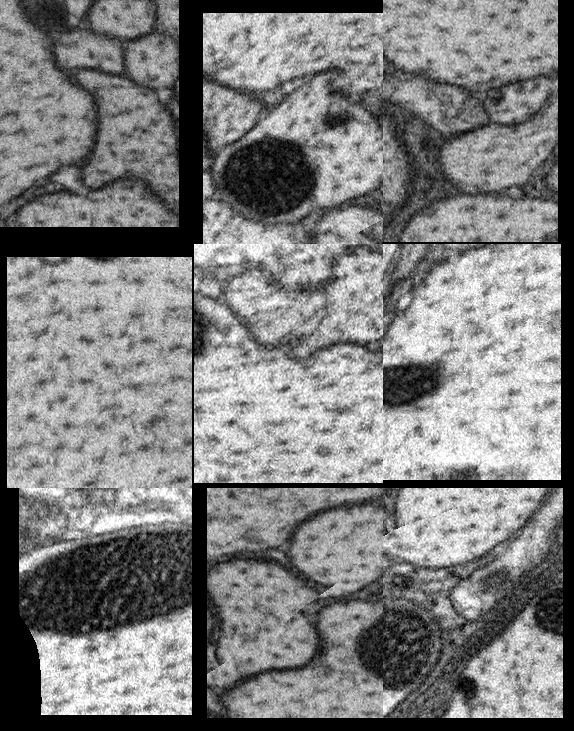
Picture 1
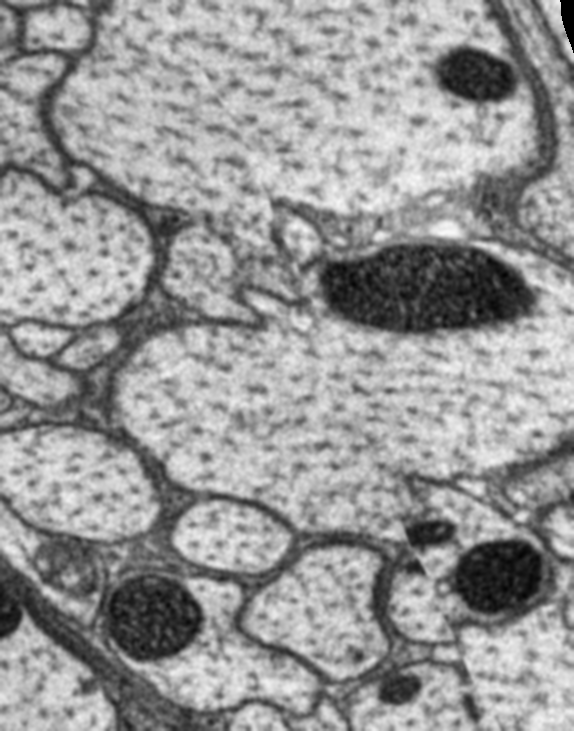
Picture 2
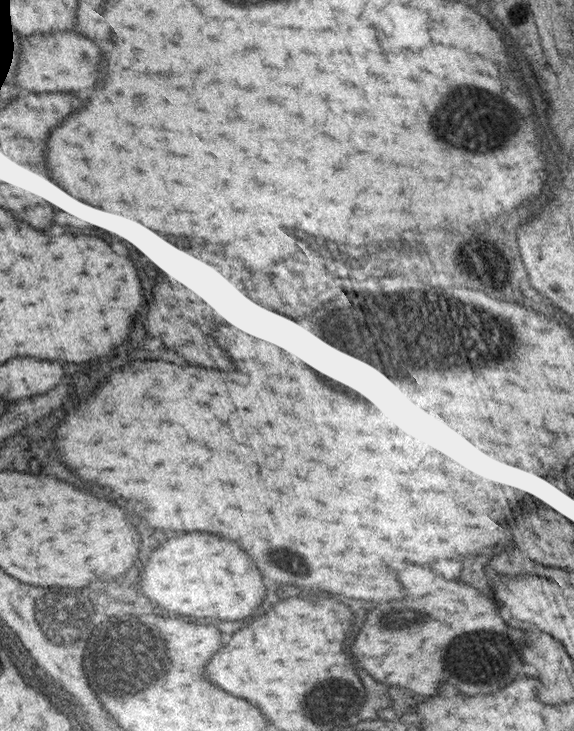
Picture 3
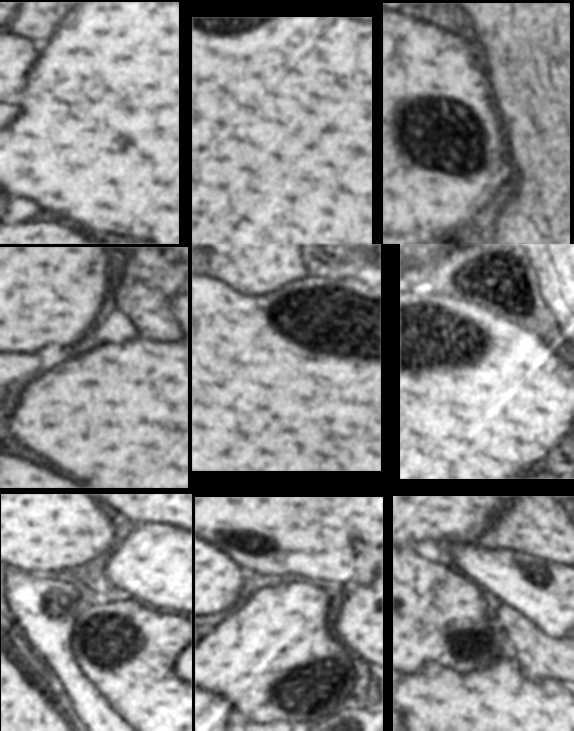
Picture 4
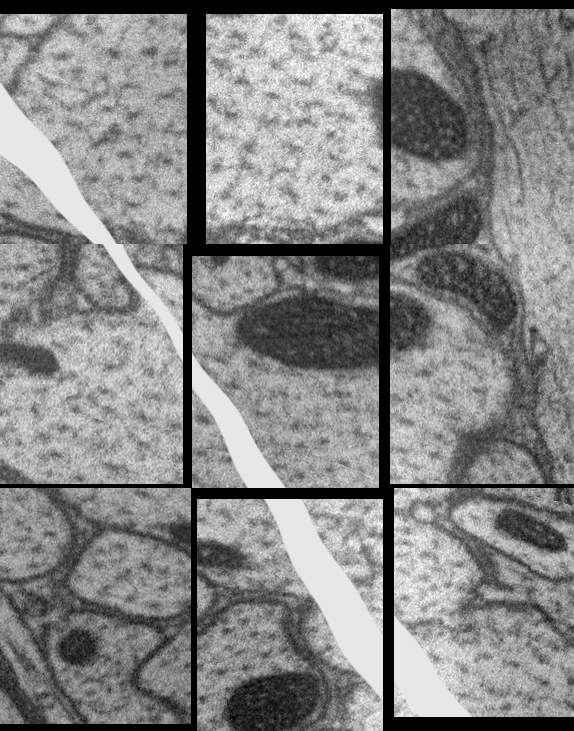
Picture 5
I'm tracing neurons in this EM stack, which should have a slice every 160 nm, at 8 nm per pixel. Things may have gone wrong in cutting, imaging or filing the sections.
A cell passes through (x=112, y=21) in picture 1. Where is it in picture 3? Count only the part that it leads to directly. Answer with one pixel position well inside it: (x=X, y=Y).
(x=48, y=6)

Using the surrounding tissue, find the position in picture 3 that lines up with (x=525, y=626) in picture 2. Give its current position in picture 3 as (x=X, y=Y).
(x=525, y=711)

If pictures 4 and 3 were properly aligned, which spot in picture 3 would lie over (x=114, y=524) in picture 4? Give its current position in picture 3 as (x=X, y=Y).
(x=115, y=538)

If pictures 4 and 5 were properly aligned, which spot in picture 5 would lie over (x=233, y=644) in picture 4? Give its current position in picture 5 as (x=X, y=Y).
(x=220, y=660)

